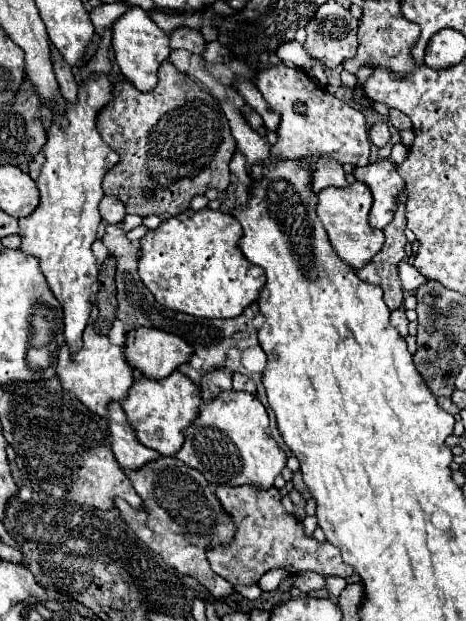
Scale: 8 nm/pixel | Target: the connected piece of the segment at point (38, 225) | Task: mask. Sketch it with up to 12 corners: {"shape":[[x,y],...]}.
{"shape":[[109,75],[89,77],[47,129],[41,201],[21,251],[63,307],[71,353],[99,273],[101,179],[119,155],[95,125]]}

